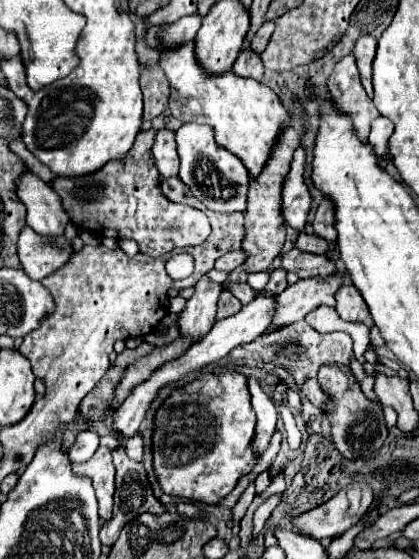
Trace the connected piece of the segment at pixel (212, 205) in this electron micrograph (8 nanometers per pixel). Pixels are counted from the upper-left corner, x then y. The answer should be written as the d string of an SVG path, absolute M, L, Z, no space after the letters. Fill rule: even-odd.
M183 123L177 131L175 131L175 141L177 141L177 151L179 151L179 157L181 157L181 171L179 171L179 179L183 183L187 183L193 191L193 195L197 199L201 199L201 203L205 203L207 209L213 209L213 211L245 211L245 201L247 201L247 187L249 187L249 171L247 167L243 165L243 161L239 157L235 157L233 153L229 153L227 149L219 147L215 143L215 135L213 135L213 129L209 129L209 125L197 125L197 123ZM211 169L217 171L217 175L221 179L225 179L231 189L233 189L233 195L229 199L223 199L223 197L207 197L205 195L205 189L203 189L203 183L199 183L203 177L207 177L211 173Z

